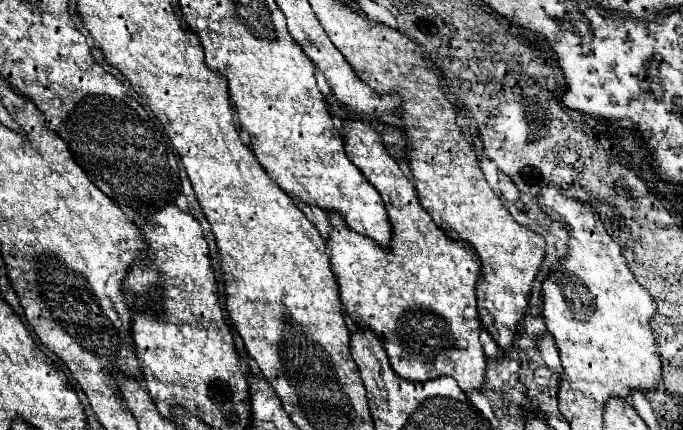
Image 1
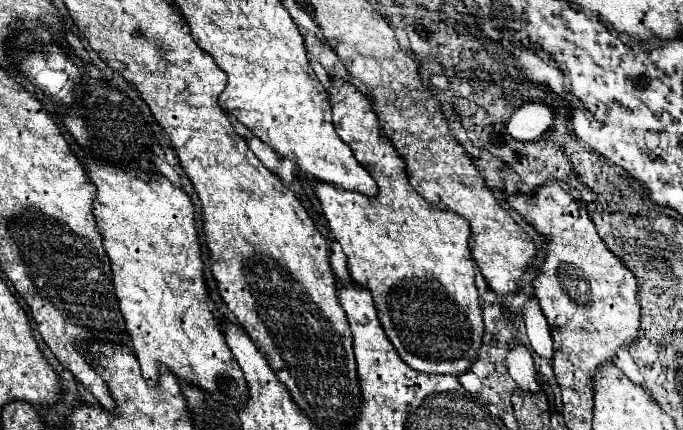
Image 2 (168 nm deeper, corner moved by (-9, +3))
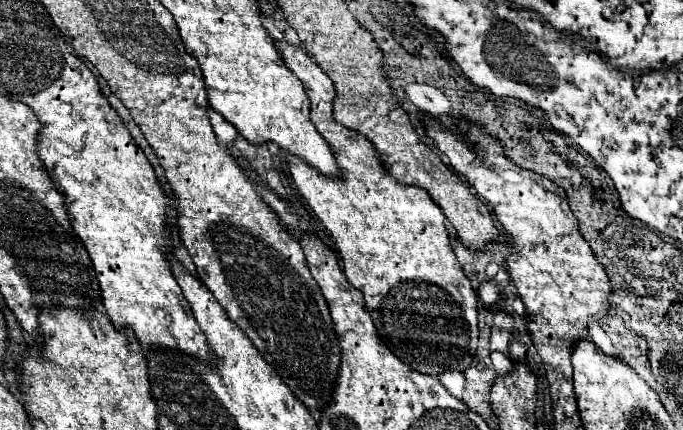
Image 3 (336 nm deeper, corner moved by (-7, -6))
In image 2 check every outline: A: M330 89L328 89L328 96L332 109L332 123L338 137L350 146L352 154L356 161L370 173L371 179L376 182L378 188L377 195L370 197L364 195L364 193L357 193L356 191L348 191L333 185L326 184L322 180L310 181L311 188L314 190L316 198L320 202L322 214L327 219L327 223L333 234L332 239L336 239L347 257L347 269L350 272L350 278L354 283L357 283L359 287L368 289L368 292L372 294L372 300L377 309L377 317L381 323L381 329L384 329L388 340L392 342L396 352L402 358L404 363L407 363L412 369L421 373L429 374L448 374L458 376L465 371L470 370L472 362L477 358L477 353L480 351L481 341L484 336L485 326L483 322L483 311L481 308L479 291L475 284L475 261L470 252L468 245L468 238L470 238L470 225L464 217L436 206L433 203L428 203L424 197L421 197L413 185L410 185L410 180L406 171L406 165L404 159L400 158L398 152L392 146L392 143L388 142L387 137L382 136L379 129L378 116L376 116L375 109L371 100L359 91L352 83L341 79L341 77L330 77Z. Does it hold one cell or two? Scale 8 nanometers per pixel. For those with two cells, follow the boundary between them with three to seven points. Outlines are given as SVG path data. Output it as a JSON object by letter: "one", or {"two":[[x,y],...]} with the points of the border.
{"A":"one"}

